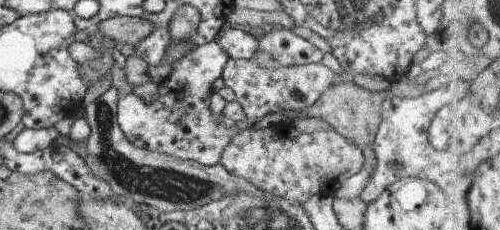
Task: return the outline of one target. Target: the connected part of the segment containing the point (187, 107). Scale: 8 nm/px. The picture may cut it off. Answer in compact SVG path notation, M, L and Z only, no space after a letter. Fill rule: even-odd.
M216 40L210 41L188 51L182 58L175 61L170 75L158 84L156 100L145 102L137 95L127 95L119 100L117 104L117 125L124 133L126 140L136 148L146 148L157 153L169 154L176 159L188 159L201 162L206 166L214 166L221 162L221 154L228 143L240 130L232 127L234 124L226 120L222 115L217 117L210 111L210 94L212 94L212 83L220 78L224 65L229 61L229 54L220 46Z

